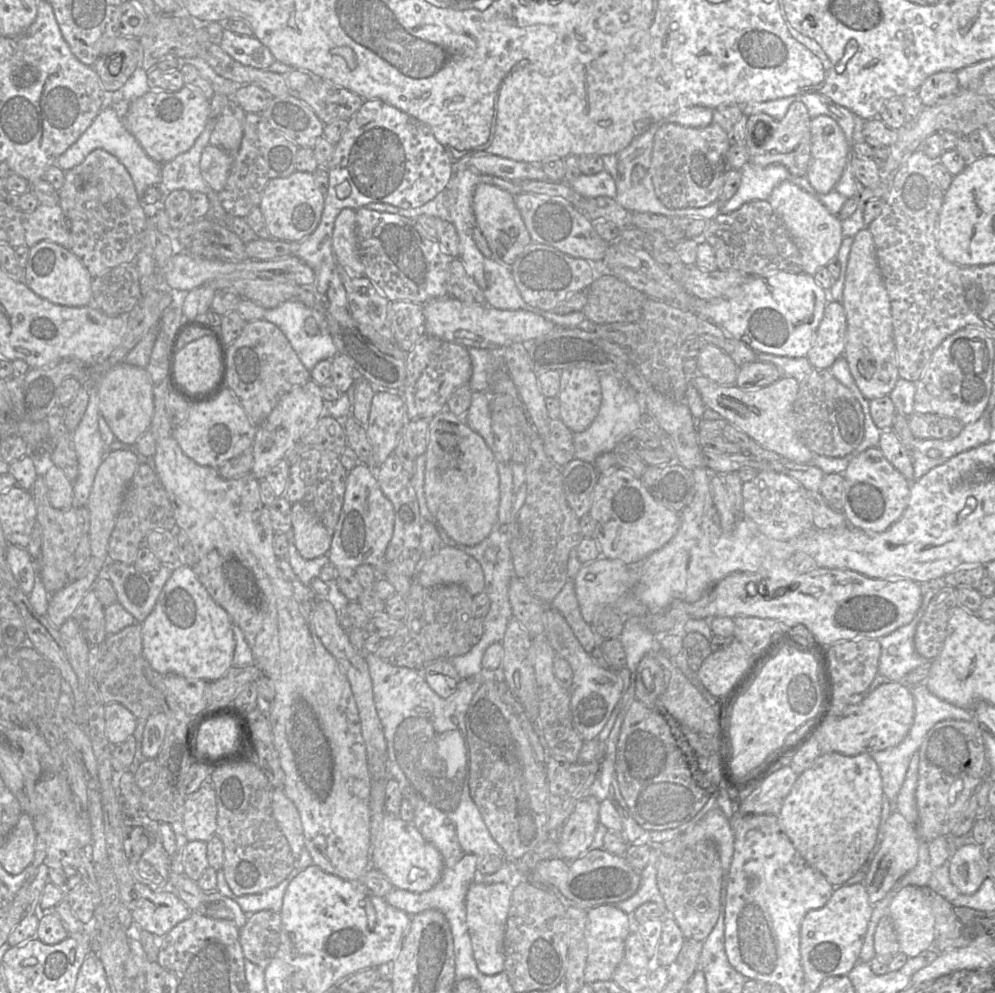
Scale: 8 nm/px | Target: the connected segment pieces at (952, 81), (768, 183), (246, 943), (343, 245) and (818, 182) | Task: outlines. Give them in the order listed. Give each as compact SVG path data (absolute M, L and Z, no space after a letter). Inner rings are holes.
M938 71L929 75L919 86L917 94L924 107L935 105L940 99L959 90L959 81L954 71Z
M745 163L741 169L741 183L735 195L722 205L719 214L730 214L745 203L754 200L767 200L772 190L780 183L792 183L792 175L781 164L766 167Z
M267 909L247 915L247 921L240 929L243 954L245 959L265 970L279 946L281 915Z
M344 208L338 214L334 222L332 248L337 263L344 267L351 276L365 275L365 267L359 257L354 209Z
M827 115L811 120L811 160L807 178L820 194L832 191L841 178L849 146L838 123Z

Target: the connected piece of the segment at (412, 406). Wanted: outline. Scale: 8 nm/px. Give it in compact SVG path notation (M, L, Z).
M425 336L407 353L406 379L402 396L410 420L428 419L446 410L454 391L468 384L472 375L468 348L432 336Z

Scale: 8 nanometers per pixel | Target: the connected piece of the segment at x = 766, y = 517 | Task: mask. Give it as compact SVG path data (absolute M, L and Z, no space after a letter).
M760 471L751 481L742 485L742 516L750 519L758 531L768 538L788 541L814 528L813 512L808 500L808 490L792 477L775 471Z

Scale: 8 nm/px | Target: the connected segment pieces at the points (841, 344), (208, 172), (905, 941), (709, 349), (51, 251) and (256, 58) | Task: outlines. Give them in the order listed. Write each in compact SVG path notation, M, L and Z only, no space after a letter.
M829 301L807 359L814 369L829 369L844 354L847 321L841 302Z
M208 145L202 152L200 168L206 183L217 193L227 182L232 166L232 156L221 148Z
M906 886L892 899L888 907L899 952L907 958L917 957L933 947L934 916L922 888Z
M706 344L696 359L697 371L720 385L734 385L739 367L733 359L719 347Z
M43 240L30 248L24 268L24 283L39 297L54 304L84 307L92 303L92 276L82 261L70 250Z
M224 28L220 47L234 60L245 66L267 69L274 61L268 47L255 36L237 34Z

